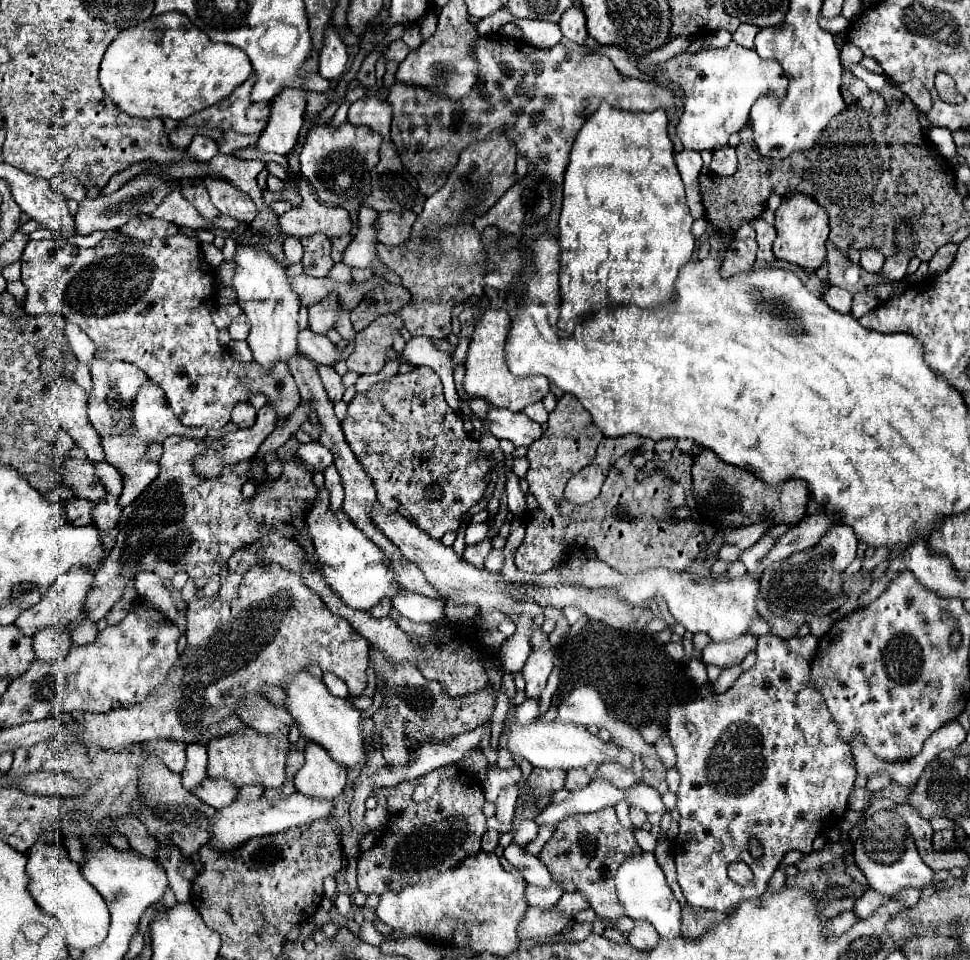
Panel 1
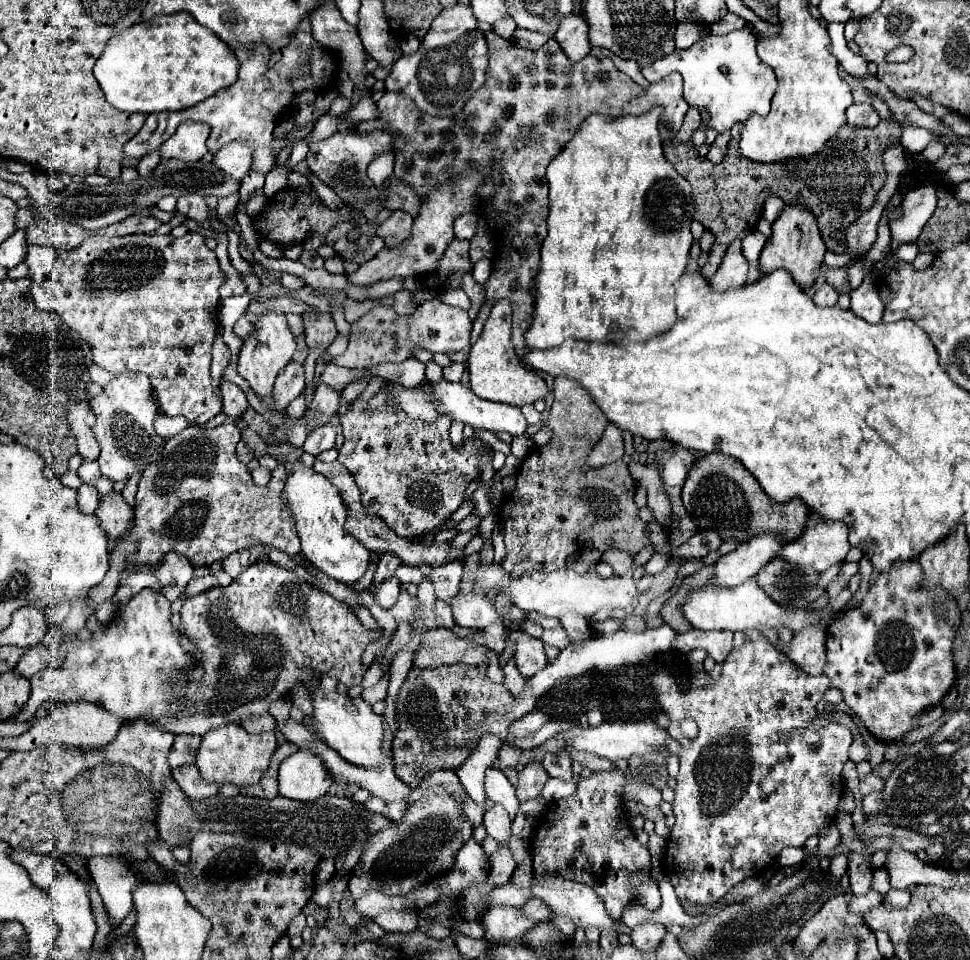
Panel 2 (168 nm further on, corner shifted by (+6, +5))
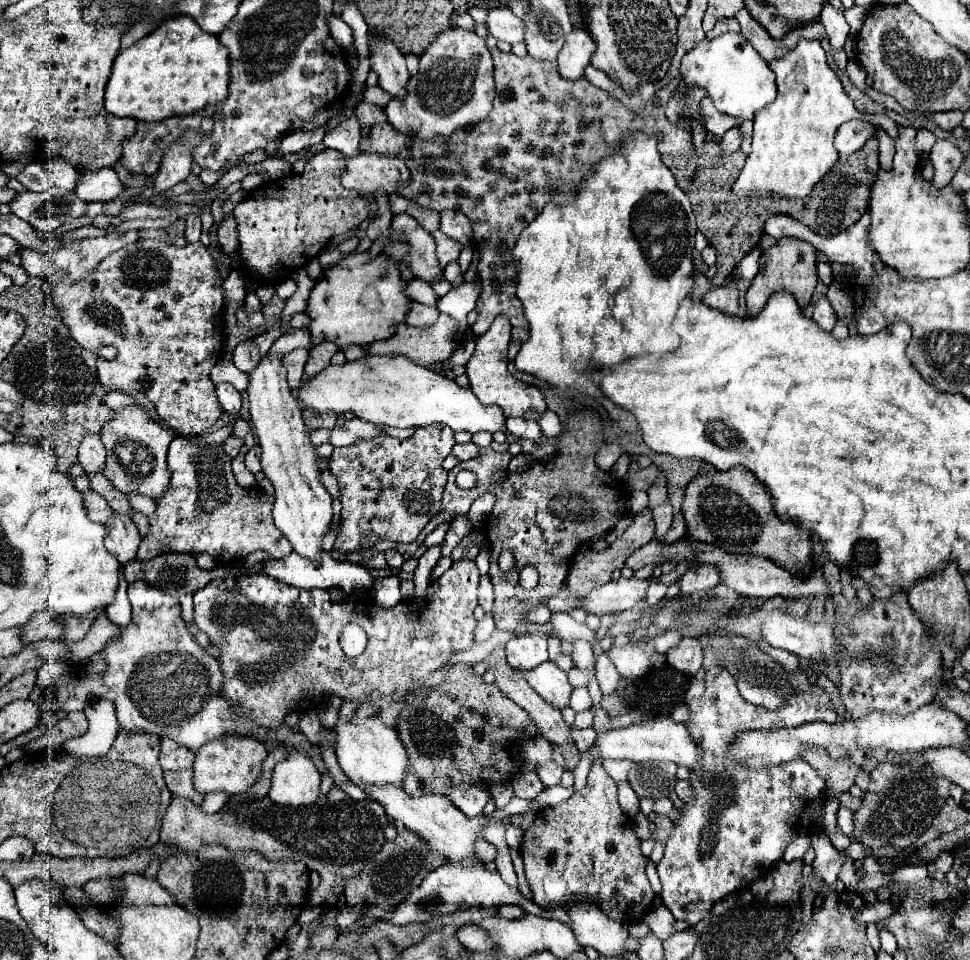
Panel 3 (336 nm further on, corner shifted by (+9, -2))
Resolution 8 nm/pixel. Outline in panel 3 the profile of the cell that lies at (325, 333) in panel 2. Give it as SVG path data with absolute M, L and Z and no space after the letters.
M323 341L319 345L313 345L309 349L309 359L307 359L307 365L305 365L305 373L309 377L315 377L319 371L323 371L329 365L329 359L335 351L339 351L339 345L333 343L333 341Z

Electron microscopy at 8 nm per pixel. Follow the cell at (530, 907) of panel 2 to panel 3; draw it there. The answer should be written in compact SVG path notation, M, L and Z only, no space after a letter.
M505 905L505 907L499 907L499 917L513 921L513 919L525 917L525 911L523 907L517 907L517 905Z

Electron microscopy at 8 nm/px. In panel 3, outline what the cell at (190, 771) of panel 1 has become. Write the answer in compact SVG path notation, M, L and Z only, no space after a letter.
M169 738L161 739L161 751L159 762L164 771L179 771L189 769L193 765L193 751L189 751L185 746L173 742Z

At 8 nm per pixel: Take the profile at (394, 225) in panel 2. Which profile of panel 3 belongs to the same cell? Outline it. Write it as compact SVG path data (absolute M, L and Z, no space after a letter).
M407 213L395 215L391 229L395 233L405 235L405 243L409 245L407 265L415 277L419 277L423 281L435 281L435 279L443 277L443 271L435 257L435 241L433 241L431 233L421 229L419 223Z

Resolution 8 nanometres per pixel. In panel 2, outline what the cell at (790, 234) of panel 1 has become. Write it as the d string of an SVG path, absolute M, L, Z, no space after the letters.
M788 206L784 210L784 216L780 216L780 220L776 220L776 224L772 224L772 236L768 238L768 242L760 254L760 272L770 274L770 272L782 268L792 274L794 282L802 290L806 290L818 278L824 252L826 252L826 246L822 242L822 236L820 236L820 230L816 226L816 218L812 216L812 212L808 212L806 208Z

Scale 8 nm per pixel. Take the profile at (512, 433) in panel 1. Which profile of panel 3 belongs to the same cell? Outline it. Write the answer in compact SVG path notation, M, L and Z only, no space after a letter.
M365 355L365 359L339 367L329 365L299 389L299 399L307 409L317 413L353 411L363 421L399 429L441 423L453 431L505 431L505 415L501 413L501 407L481 405L469 387L459 387L453 379L437 371L413 365L407 357Z

